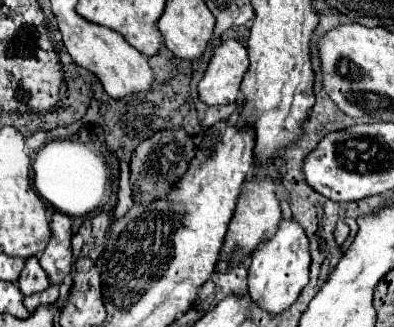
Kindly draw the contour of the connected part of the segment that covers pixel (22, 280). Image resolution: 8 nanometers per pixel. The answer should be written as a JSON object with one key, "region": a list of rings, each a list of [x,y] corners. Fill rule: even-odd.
{"region":[[[29,257],[19,279],[17,279],[17,285],[21,289],[23,295],[31,295],[31,293],[37,293],[37,291],[43,291],[47,285],[49,285],[49,279],[43,271],[43,267],[39,265],[39,259],[37,257]]]}

